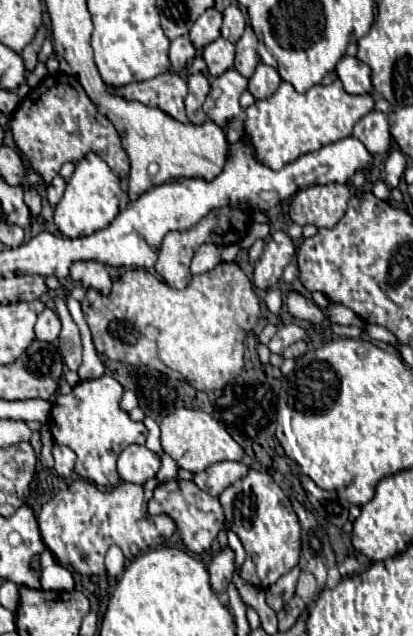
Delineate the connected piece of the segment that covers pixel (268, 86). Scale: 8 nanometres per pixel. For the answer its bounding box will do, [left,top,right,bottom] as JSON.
[249,63,281,99]

